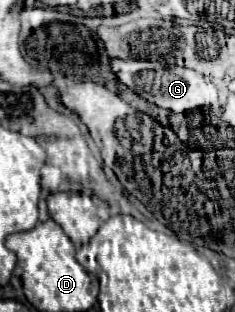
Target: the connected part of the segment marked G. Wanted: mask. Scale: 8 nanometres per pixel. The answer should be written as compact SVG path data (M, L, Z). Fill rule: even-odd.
M111 58L111 70L123 82L127 88L131 88L135 94L145 98L147 102L171 110L171 112L187 112L197 110L201 106L211 104L217 98L215 86L207 82L207 78L195 70L169 66L165 62L149 62L149 60L119 60Z

